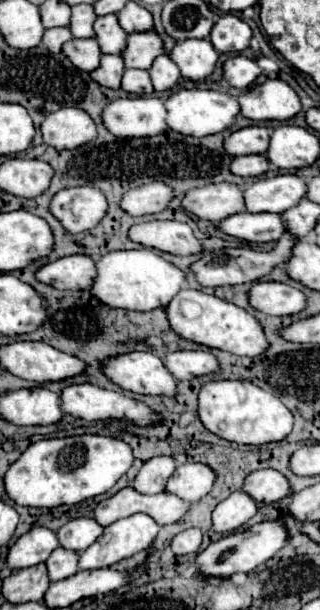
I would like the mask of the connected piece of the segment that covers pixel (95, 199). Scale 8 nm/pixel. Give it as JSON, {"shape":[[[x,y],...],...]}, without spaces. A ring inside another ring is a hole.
{"shape":[[[90,186],[66,188],[50,200],[52,216],[70,234],[80,234],[94,228],[106,214],[106,198],[102,192]]]}

